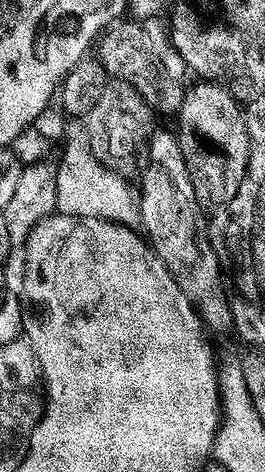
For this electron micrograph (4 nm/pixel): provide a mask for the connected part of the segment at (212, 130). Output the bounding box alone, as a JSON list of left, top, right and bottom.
[177,81,249,213]

